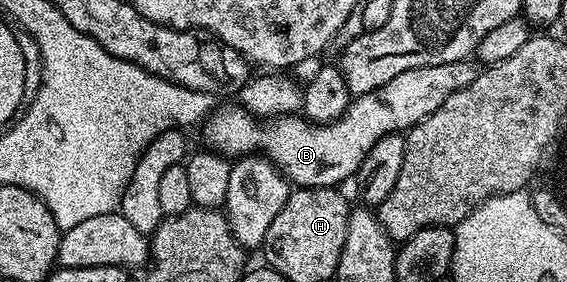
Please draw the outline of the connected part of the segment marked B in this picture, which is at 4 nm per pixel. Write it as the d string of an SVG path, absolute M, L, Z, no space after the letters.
M470 60L455 61L451 65L430 65L401 71L401 75L389 79L385 87L358 94L343 116L335 121L316 123L302 115L275 115L270 119L260 119L234 103L212 112L202 129L211 144L208 146L228 159L262 155L279 168L292 186L335 187L340 184L338 181L358 174L365 155L369 155L369 147L373 147L377 139L386 133L403 133L411 129L421 119L437 111L449 95L473 83L477 69L471 64Z

